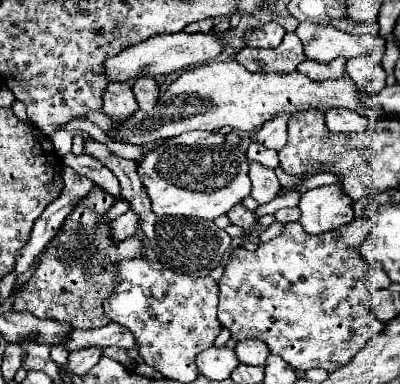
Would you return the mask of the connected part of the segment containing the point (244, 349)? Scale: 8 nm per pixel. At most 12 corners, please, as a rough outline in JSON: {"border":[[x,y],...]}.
{"border":[[241,340],[235,354],[241,364],[263,366],[269,348],[261,340]]}

